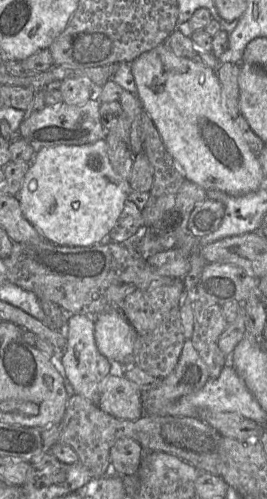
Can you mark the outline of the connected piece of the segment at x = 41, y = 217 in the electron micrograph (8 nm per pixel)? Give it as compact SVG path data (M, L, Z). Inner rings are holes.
M105 139L84 145L41 148L33 157L17 195L24 217L42 237L60 246L92 246L108 239L131 186L112 167Z

